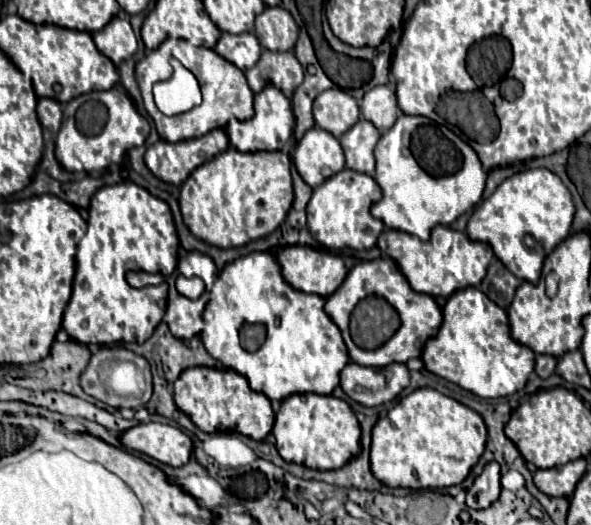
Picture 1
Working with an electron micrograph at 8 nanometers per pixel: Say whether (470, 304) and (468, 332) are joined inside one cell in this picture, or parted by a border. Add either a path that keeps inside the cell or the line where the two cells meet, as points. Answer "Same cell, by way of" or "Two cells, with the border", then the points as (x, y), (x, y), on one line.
Same cell, by way of (476, 316)

